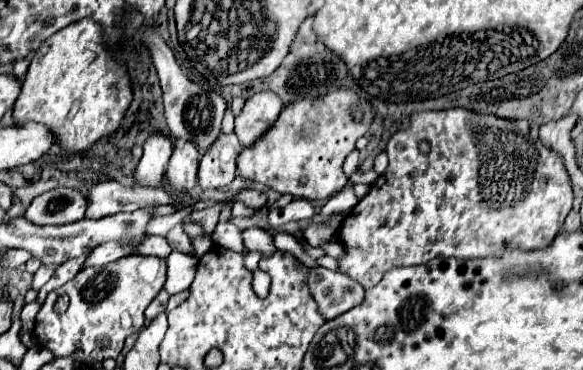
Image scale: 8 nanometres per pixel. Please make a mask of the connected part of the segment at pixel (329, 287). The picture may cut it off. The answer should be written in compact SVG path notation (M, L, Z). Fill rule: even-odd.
M326 267L308 269L308 287L318 303L320 315L330 321L364 301L364 287L344 273Z

